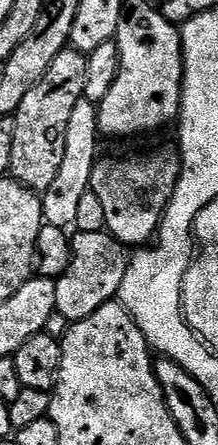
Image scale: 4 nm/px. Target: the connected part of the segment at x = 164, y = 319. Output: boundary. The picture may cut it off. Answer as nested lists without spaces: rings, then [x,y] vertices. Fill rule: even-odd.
[[[168,206],[161,228],[155,235],[155,244],[138,249],[134,253],[137,255],[128,259],[119,295],[121,305],[133,317],[150,347],[158,355],[175,360],[181,368],[189,362],[189,354],[185,354],[185,350],[189,350],[193,342],[202,342],[189,327],[185,308],[181,305],[185,273],[189,271],[189,263],[195,253],[194,238],[193,221],[181,218],[177,210]]]

